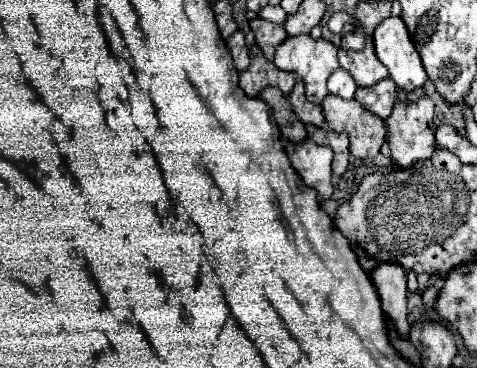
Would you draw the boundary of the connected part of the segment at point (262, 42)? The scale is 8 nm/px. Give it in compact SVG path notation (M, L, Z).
M255 18L249 22L253 34L255 34L255 40L259 44L259 48L263 50L263 56L267 60L273 60L273 54L275 54L275 46L279 46L285 38L287 38L287 32L283 26L279 24L273 24L273 22L267 22L263 18Z

